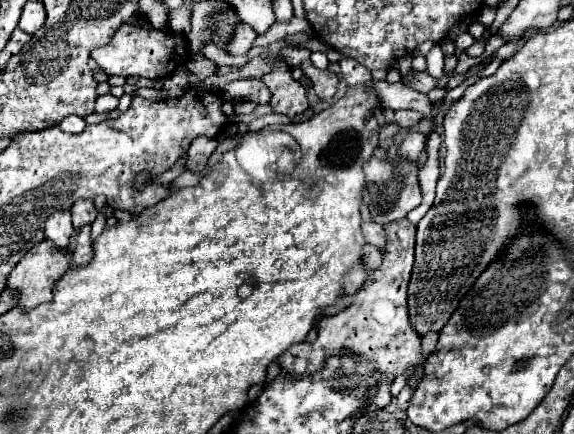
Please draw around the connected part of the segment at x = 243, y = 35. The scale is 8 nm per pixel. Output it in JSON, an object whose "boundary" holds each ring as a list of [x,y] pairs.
{"boundary":[[[240,22],[240,26],[238,26],[238,30],[236,30],[236,36],[234,36],[234,42],[226,48],[230,54],[234,54],[234,56],[244,56],[248,50],[250,50],[250,46],[252,46],[252,42],[256,40],[256,32],[254,32],[254,28],[250,28],[250,26],[246,26],[244,22]]]}

